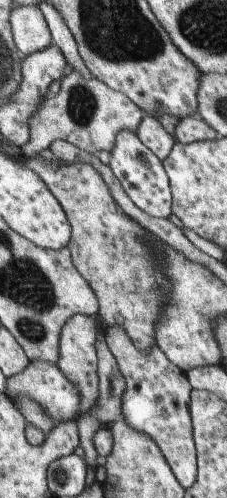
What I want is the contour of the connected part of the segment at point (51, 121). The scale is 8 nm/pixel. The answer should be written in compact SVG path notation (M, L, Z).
M71 70L66 77L60 79L59 91L55 95L45 97L37 111L28 121L29 141L22 145L22 156L33 157L37 151L47 149L51 141L61 139L71 143L73 147L94 153L110 151L118 131L134 132L141 121L143 112L128 97L117 90L113 91L102 81L93 77L86 80L79 72Z

